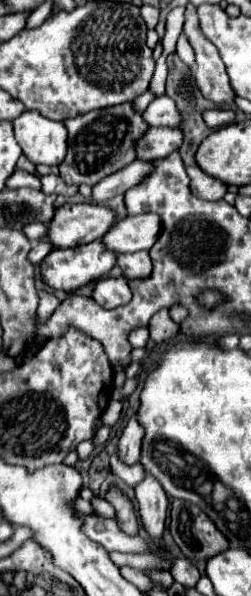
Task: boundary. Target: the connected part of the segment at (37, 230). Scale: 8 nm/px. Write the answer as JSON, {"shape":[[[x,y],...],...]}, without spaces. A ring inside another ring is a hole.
{"shape":[[[29,223],[23,227],[23,233],[27,235],[29,241],[39,241],[47,233],[47,227],[43,223]]]}

